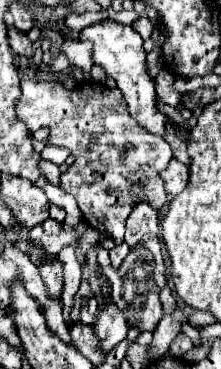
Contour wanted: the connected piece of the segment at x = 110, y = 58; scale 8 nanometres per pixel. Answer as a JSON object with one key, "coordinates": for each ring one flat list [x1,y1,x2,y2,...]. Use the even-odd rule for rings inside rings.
{"coordinates":[[105,20,105,22,93,24,93,26,87,26,85,30,81,30,79,40,93,42,95,64,99,64,107,72,107,76,111,76,117,82,117,86,127,102,129,114,137,120,137,124,141,128,145,128,147,132,157,134,157,136,165,136,167,132,169,134,173,132,173,134,181,136,185,142,189,140,189,128,179,126,179,124,169,126,169,118,159,112,157,94,155,94,155,80,147,74,147,54,143,50,143,40,141,40,141,36,137,36,137,32,133,32,131,26,123,26,119,22]]}

